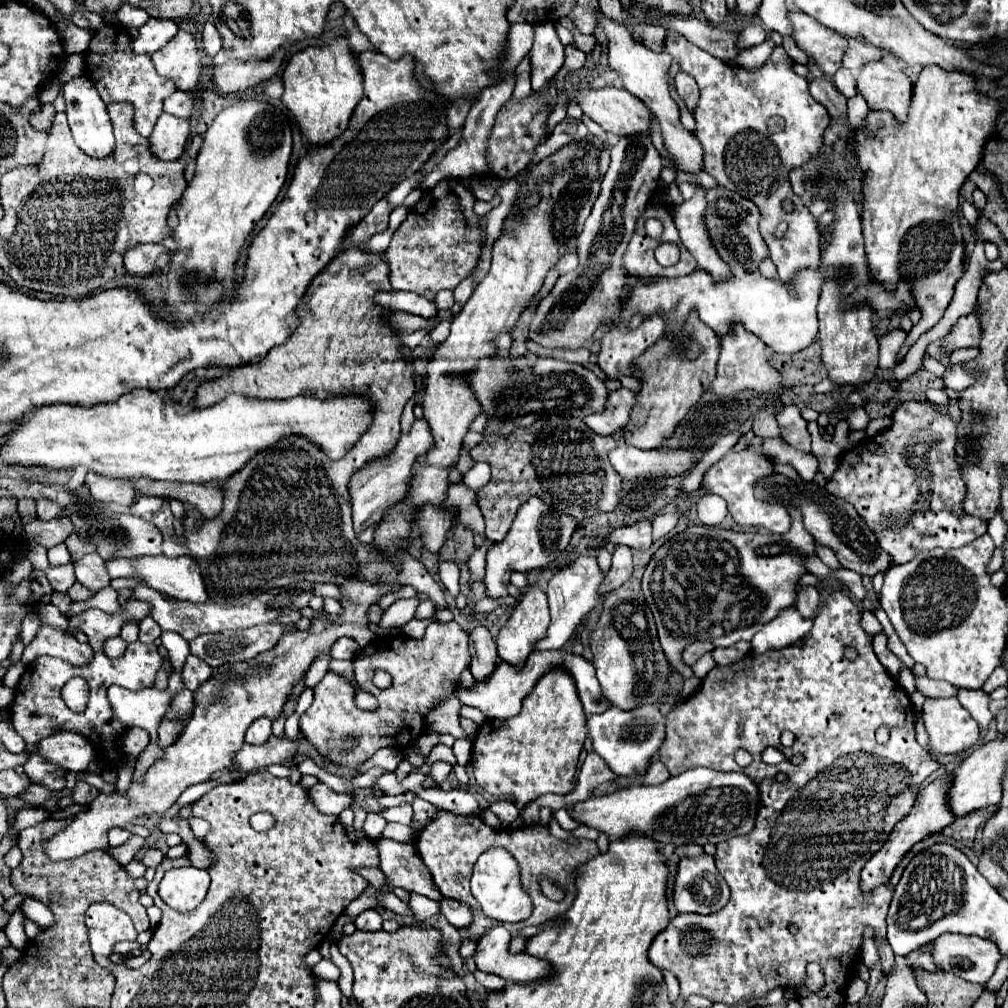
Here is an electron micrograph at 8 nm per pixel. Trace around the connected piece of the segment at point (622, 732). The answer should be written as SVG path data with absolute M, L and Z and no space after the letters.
M645 704L643 708L633 708L631 712L623 712L621 708L609 708L605 714L599 716L589 716L589 736L593 740L593 750L607 762L607 766L617 774L617 776L637 776L645 774L653 756L657 756L661 744L665 742L665 716L661 714L659 706L649 706Z

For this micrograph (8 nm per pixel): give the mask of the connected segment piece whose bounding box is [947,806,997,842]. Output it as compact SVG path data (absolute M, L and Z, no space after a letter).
M989 806L983 810L975 810L963 818L955 818L955 822L947 828L949 836L955 840L969 840L973 842L977 836L977 830L987 822L989 816L993 816L997 812L997 806Z

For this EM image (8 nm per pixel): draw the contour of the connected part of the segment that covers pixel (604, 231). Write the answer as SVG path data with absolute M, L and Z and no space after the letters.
M645 134L621 138L611 148L611 166L601 180L599 198L595 200L591 216L587 218L585 228L583 228L583 232L577 240L579 266L573 272L567 272L567 274L559 276L559 280L553 286L553 290L549 292L549 296L541 300L541 304L537 308L537 314L531 322L531 330L529 330L529 338L533 342L537 342L545 348L575 350L575 348L583 346L589 338L593 338L593 332L601 324L599 320L611 320L619 314L619 296L625 290L625 278L627 278L627 272L623 272L623 254L625 254L625 248L627 248L627 244L629 244L629 240L635 232L635 224L637 224L639 216L643 216L643 212L649 204L649 198L657 188L657 180L659 180L659 174L661 174L663 166L665 166L665 162L661 160L659 152L651 144L651 138L645 136Z

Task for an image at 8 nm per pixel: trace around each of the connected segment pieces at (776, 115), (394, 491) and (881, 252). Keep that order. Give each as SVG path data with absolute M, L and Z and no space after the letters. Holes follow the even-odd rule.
M671 30L667 32L665 48L673 56L673 60L681 64L681 70L695 78L701 92L693 116L695 116L695 136L705 150L703 170L711 174L719 186L739 192L743 198L751 200L759 208L763 216L759 222L759 230L769 246L769 256L777 266L779 280L791 282L791 278L797 272L805 268L819 268L821 246L815 218L789 184L789 170L807 162L811 158L811 152L819 152L819 148L823 146L823 132L831 120L829 112L809 94L807 80L793 72L793 64L789 62L791 58L781 46L777 46L771 58L757 70L745 70L735 64L727 64L691 44L685 36ZM785 200L793 202L793 212L783 210Z
M421 418L421 420L413 422L409 434L401 434L401 438L391 454L375 458L373 462L367 462L365 468L361 468L359 472L353 474L353 478L349 482L349 496L351 496L351 510L353 510L351 516L353 516L355 534L361 534L369 526L377 524L383 518L385 508L399 502L405 496L405 492L409 488L413 464L415 464L417 456L427 452L427 448L431 448L431 432L429 432L427 422Z
M925 66L915 88L913 88L913 100L911 100L911 108L909 108L909 120L907 124L897 124L897 120L893 118L891 112L869 112L867 114L867 126L863 130L855 130L853 138L851 138L851 148L859 160L859 168L861 168L861 180L865 184L865 198L863 198L863 236L865 236L865 252L867 252L867 260L869 260L869 270L871 276L881 282L885 288L895 288L899 284L899 280L907 280L913 288L913 294L917 298L919 310L923 314L923 318L911 328L911 332L907 334L907 344L903 344L903 352L899 352L899 358L903 360L905 354L909 352L909 348L919 340L919 336L923 332L927 332L931 326L937 324L937 320L943 316L945 308L949 306L951 298L953 298L953 286L955 282L963 276L963 236L961 236L961 228L959 228L959 188L961 184L967 180L967 176L977 168L979 160L981 160L981 148L987 142L987 136L995 130L995 122L997 122L997 114L1001 112L1005 104L991 100L983 94L977 92L975 88L975 80L969 74L963 72L947 72L939 66Z

